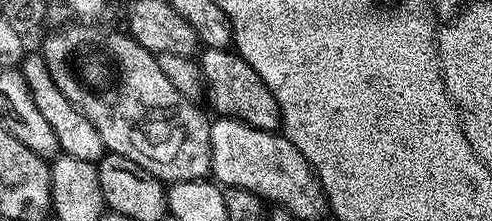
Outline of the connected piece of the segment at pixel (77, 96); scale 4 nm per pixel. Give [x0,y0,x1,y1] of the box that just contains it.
[40,20,211,184]

